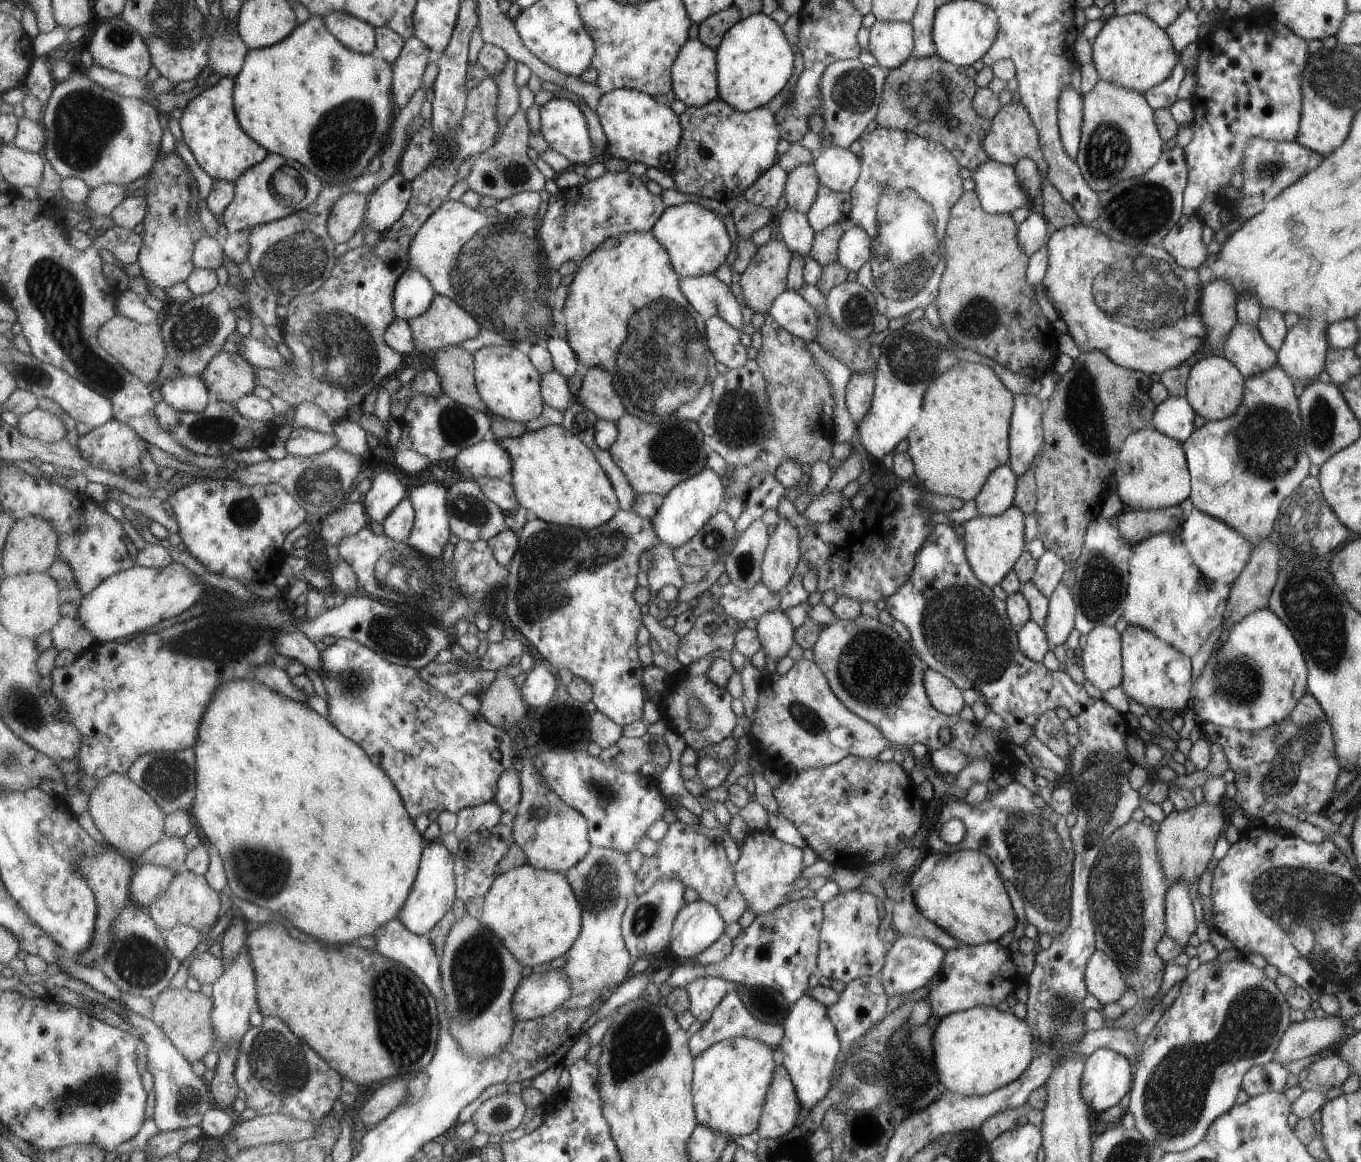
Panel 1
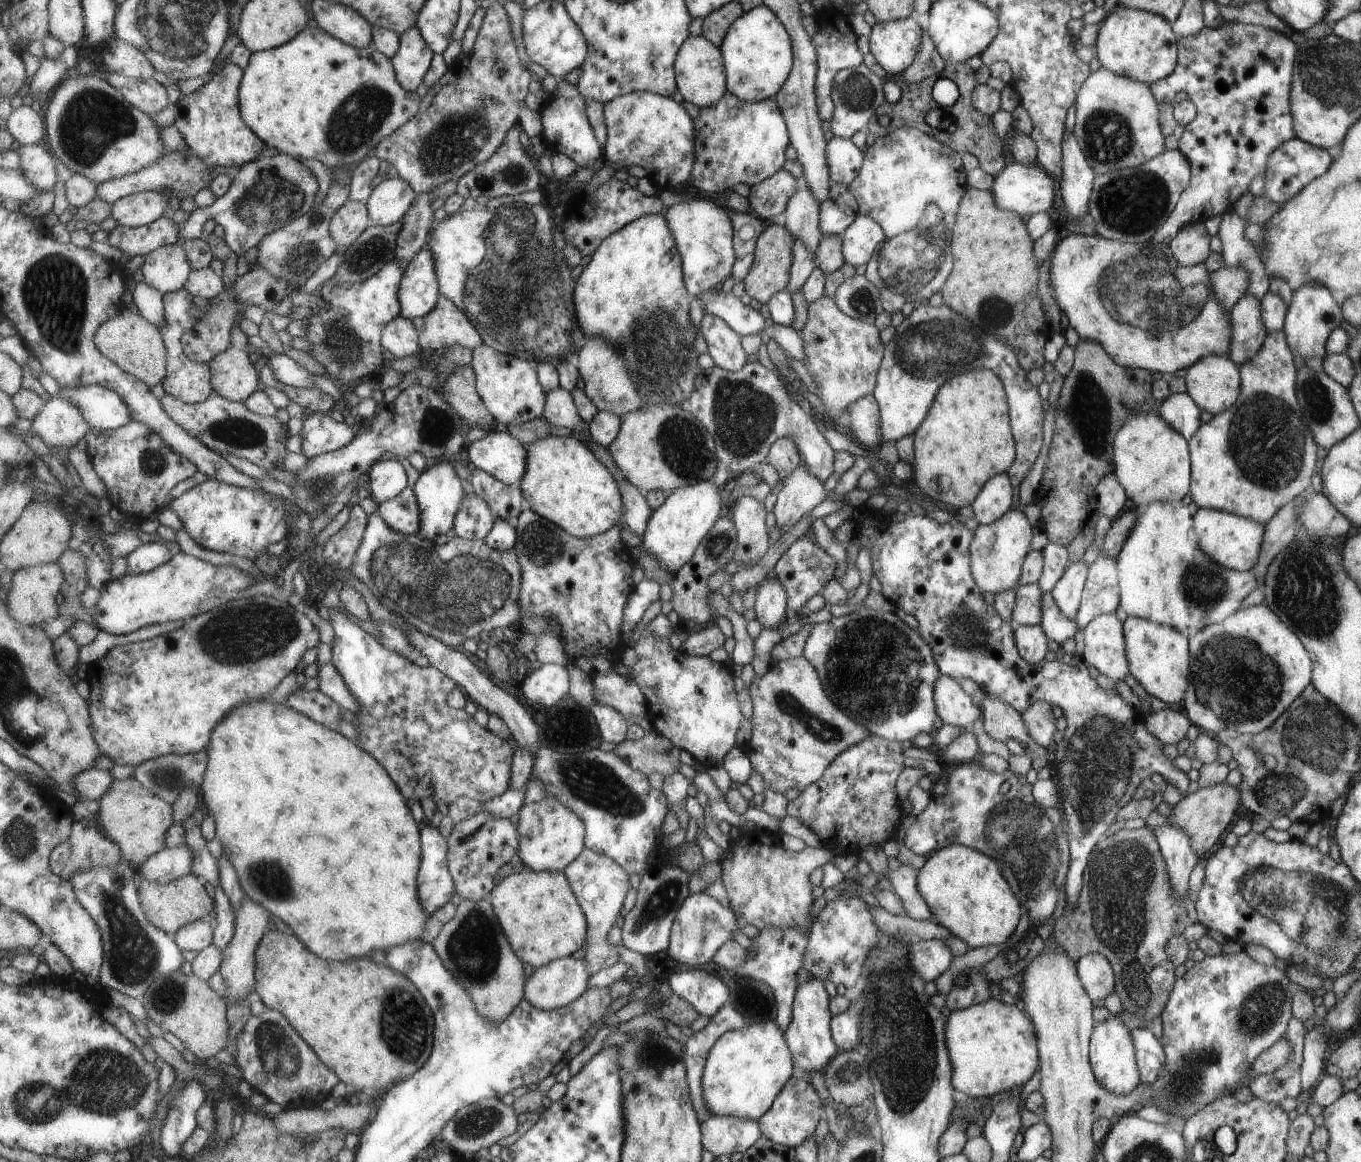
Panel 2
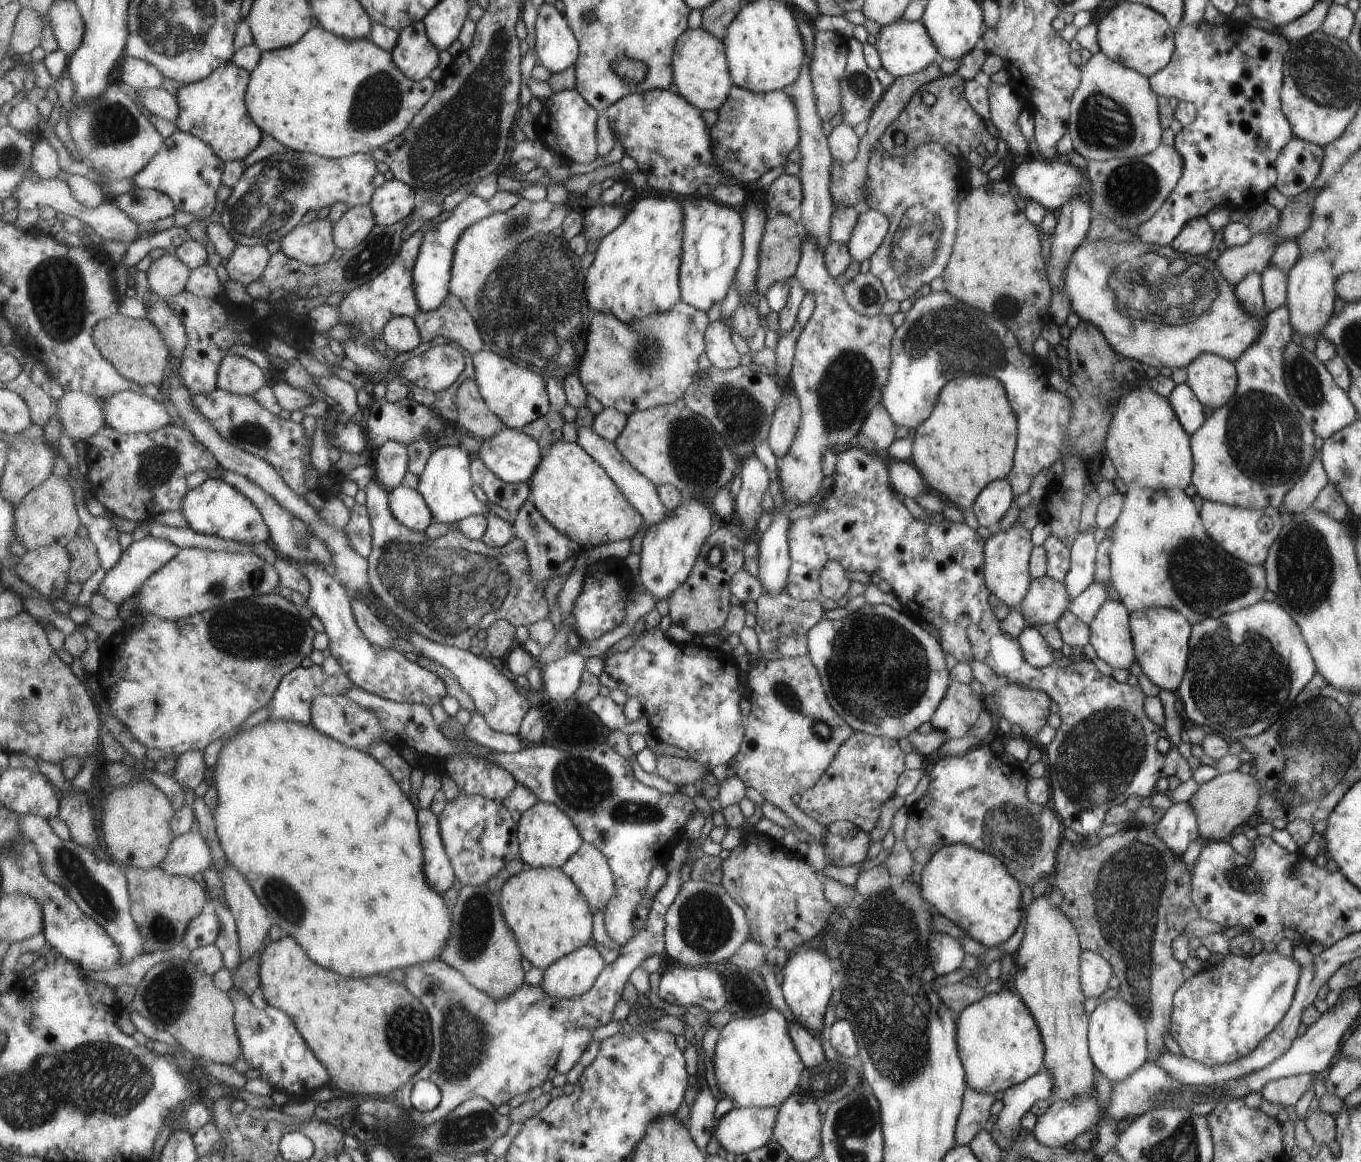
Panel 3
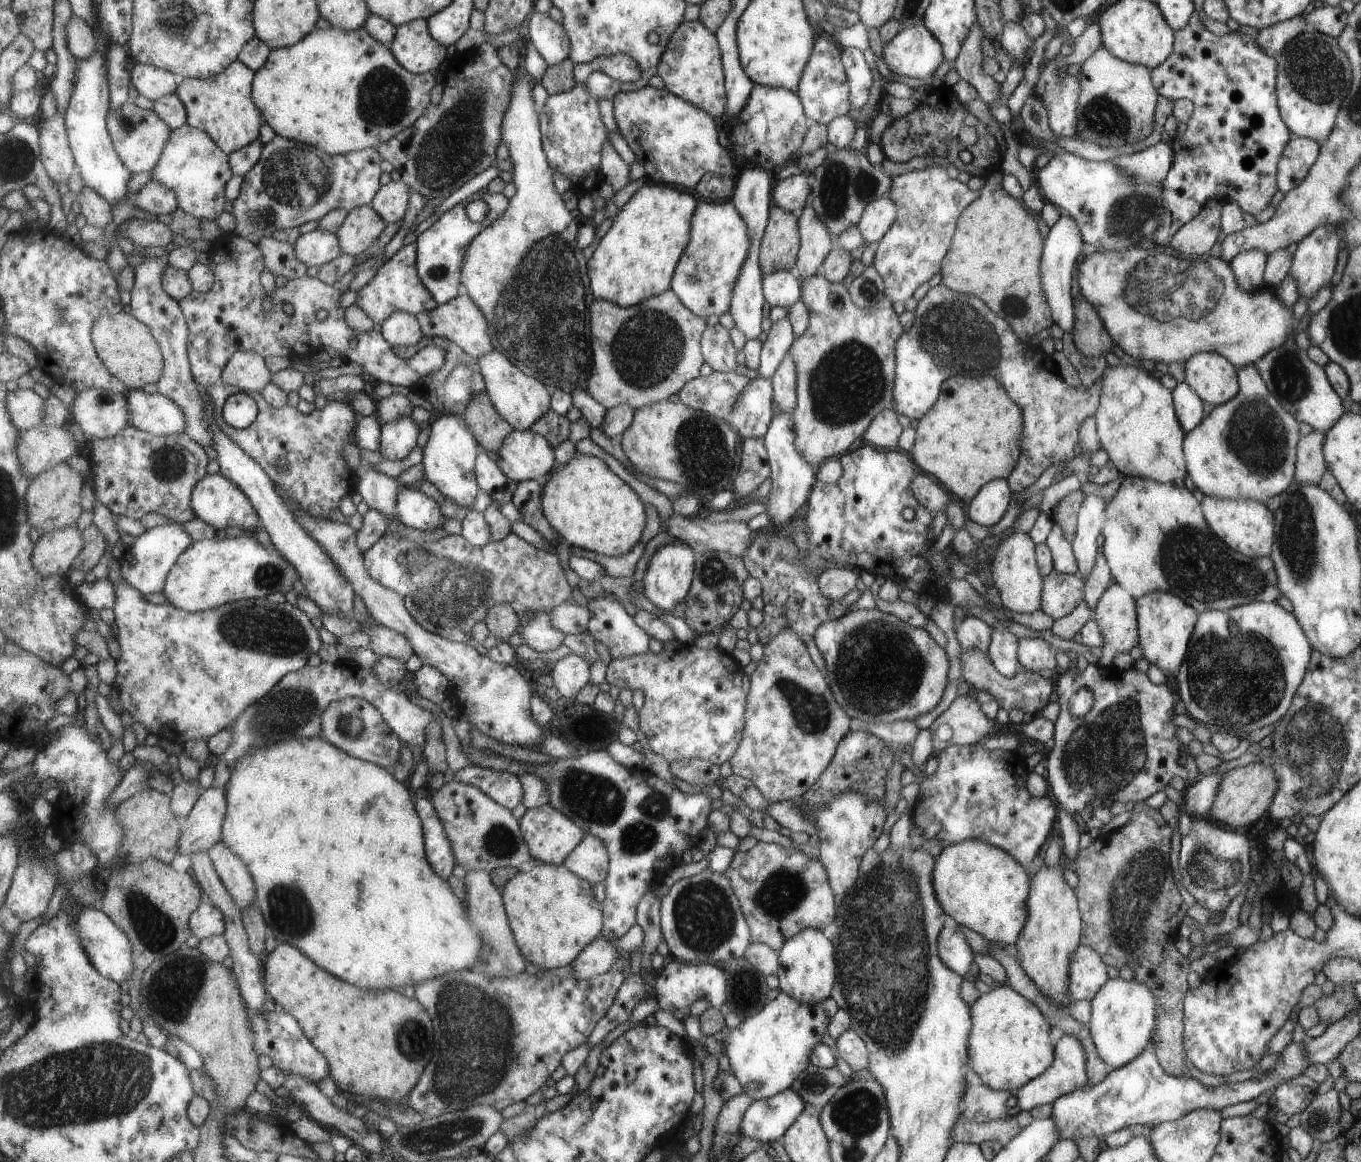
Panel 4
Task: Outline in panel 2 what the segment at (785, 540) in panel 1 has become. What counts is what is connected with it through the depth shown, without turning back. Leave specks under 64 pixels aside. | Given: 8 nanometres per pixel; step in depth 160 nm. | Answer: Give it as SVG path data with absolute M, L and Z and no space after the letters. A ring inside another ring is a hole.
M799 464L782 479L783 486L776 494L771 520L781 534L787 532L805 513L825 499L822 482L816 479L809 468Z

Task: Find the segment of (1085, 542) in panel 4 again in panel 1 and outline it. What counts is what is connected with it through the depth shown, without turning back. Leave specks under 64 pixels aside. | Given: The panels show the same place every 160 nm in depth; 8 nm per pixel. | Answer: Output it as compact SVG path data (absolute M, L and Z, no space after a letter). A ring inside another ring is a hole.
M1058 584L1048 598L1048 611L1042 626L1048 650L1064 645L1065 639L1074 628L1075 603L1070 588Z

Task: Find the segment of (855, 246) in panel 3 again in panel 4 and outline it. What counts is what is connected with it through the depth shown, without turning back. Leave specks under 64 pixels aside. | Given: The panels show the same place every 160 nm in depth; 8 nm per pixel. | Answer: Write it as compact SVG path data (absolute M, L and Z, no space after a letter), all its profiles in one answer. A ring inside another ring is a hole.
M881 195L869 201L856 224L865 245L873 247L875 242L881 240L883 234L893 224L895 217L896 206L887 196Z

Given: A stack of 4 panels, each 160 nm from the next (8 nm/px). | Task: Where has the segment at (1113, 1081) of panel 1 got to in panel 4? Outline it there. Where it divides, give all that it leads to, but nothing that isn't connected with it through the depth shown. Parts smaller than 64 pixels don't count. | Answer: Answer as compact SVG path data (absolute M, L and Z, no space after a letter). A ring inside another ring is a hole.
M1119 976L1109 978L1106 985L1090 1001L1090 1020L1087 1023L1091 1040L1099 1059L1105 1062L1112 1070L1116 1070L1127 1065L1133 1058L1138 1057L1146 1049L1147 1042L1150 1042L1156 1017L1157 1006L1154 992L1151 991L1151 988L1145 982L1137 982L1134 977L1130 980L1123 980Z

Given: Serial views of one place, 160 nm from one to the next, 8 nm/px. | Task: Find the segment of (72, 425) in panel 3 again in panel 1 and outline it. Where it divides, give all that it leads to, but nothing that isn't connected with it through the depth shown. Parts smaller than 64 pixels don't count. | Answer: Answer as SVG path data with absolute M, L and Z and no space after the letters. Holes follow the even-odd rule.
M39 407L21 416L17 427L29 438L44 443L56 443L67 436L67 426L55 414Z

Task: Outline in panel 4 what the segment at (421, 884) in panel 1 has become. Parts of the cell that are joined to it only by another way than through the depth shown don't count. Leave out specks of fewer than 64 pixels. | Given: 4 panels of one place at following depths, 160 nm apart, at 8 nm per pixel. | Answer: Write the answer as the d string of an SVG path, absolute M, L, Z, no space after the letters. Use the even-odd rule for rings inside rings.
M429 798L417 800L416 806L426 831L426 854L431 858L434 871L438 871L448 879L449 876L453 876L457 856L454 843L447 834L446 824L437 813L434 802Z

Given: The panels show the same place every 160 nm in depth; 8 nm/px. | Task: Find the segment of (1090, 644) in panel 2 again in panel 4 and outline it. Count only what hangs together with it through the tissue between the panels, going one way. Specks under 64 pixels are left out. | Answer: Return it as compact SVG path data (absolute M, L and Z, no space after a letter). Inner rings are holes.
M1118 583L1110 584L1101 594L1092 615L1091 619L1098 624L1103 638L1103 644L1100 646L1101 657L1092 666L1109 668L1113 656L1129 653L1129 650L1138 644L1137 603Z

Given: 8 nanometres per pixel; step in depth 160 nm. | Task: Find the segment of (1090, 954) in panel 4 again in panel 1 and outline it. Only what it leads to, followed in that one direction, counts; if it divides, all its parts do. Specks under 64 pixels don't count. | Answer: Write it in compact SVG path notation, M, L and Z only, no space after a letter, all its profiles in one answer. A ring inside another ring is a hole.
M1095 949L1093 956L1086 962L1085 983L1087 992L1102 1006L1117 1002L1127 990L1127 982L1118 963L1099 949Z

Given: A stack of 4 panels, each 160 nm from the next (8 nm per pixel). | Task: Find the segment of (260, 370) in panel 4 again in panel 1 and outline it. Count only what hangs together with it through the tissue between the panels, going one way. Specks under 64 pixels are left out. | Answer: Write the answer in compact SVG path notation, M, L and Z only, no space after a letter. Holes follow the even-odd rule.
M221 351L208 364L201 377L207 383L211 394L216 394L217 400L234 404L247 395L253 395L258 385L257 368L239 351L232 353Z

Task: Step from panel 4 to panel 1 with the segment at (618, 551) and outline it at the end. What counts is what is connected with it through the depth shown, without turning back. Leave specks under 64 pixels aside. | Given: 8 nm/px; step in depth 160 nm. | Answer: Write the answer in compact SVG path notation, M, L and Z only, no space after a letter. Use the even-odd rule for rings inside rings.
M547 425L536 431L527 431L517 438L495 440L510 452L511 458L514 460L514 470L510 479L521 506L528 509L532 516L537 516L550 523L587 530L605 524L618 513L620 500L610 475L600 465L594 450L591 450L591 447L587 446L581 437L562 425Z

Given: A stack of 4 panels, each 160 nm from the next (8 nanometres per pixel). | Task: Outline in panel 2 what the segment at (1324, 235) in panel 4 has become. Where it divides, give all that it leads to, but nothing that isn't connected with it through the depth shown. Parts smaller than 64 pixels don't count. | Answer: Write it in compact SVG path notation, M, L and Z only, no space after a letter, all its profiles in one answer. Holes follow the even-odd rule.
M1305 283L1292 293L1282 330L1295 356L1300 356L1303 360L1311 356L1323 358L1326 354L1325 343L1329 333L1342 321L1340 306L1329 290L1315 283Z

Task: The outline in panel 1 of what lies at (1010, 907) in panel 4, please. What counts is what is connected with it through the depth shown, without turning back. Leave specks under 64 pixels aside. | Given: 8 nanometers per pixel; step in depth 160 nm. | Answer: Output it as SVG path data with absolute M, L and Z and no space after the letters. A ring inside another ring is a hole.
M976 850L925 852L922 862L908 880L914 905L929 922L948 932L960 944L993 942L1015 926L1009 896L995 867L987 855Z

